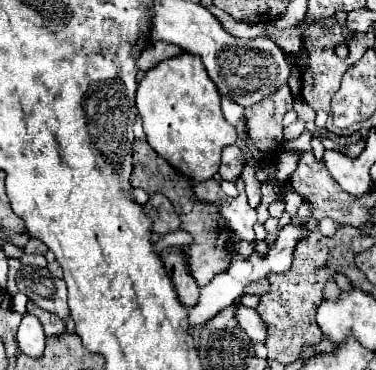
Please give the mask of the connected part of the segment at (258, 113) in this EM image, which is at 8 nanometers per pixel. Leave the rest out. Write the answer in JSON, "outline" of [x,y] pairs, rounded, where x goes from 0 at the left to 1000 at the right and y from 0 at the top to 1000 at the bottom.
{"outline":[[[745,232],[707,276],[660,292],[660,362],[702,416],[723,416],[729,400],[755,389],[750,314],[777,292],[777,270],[771,238]]]}

